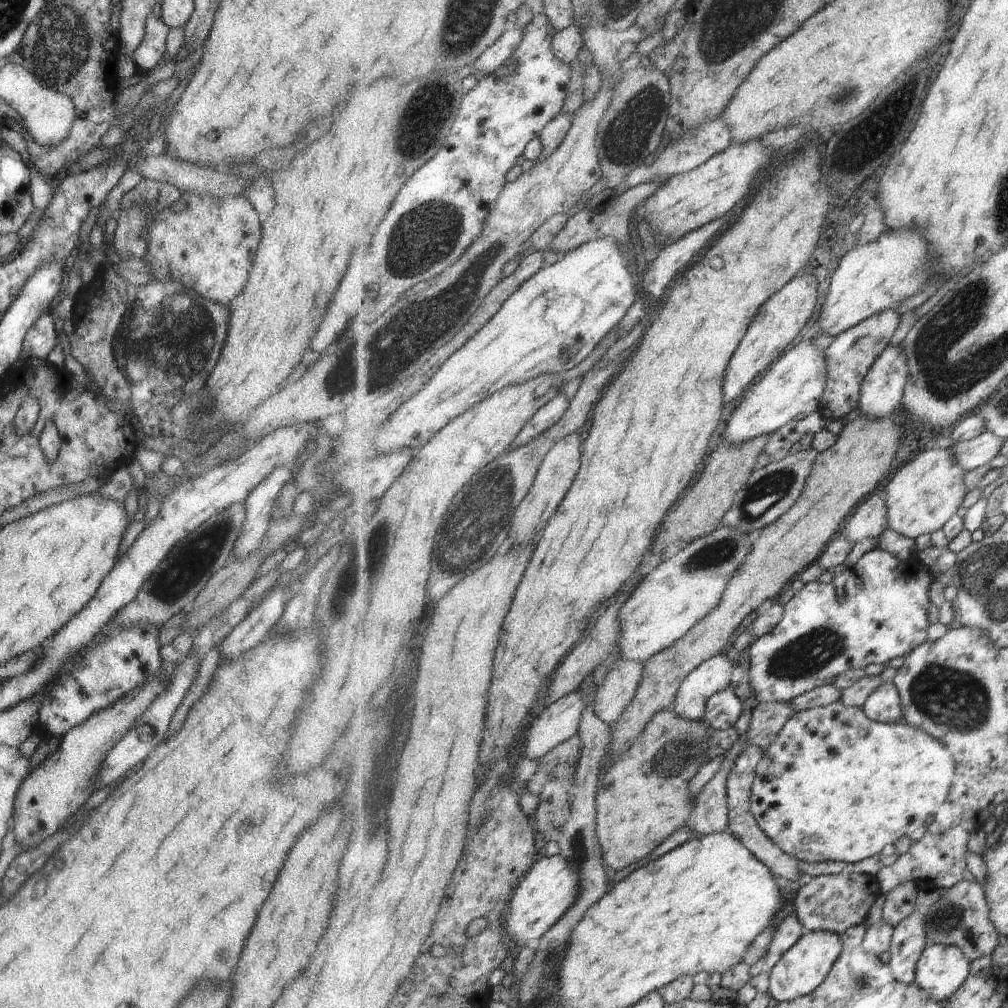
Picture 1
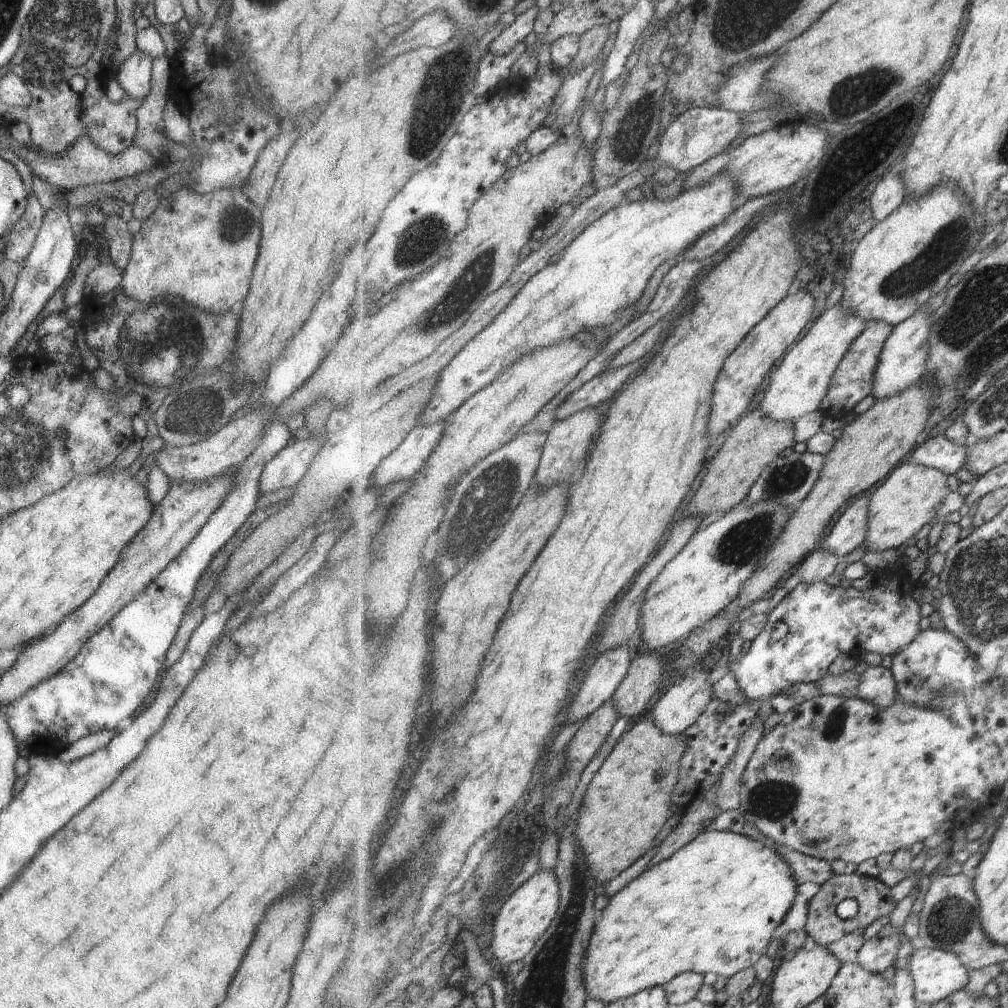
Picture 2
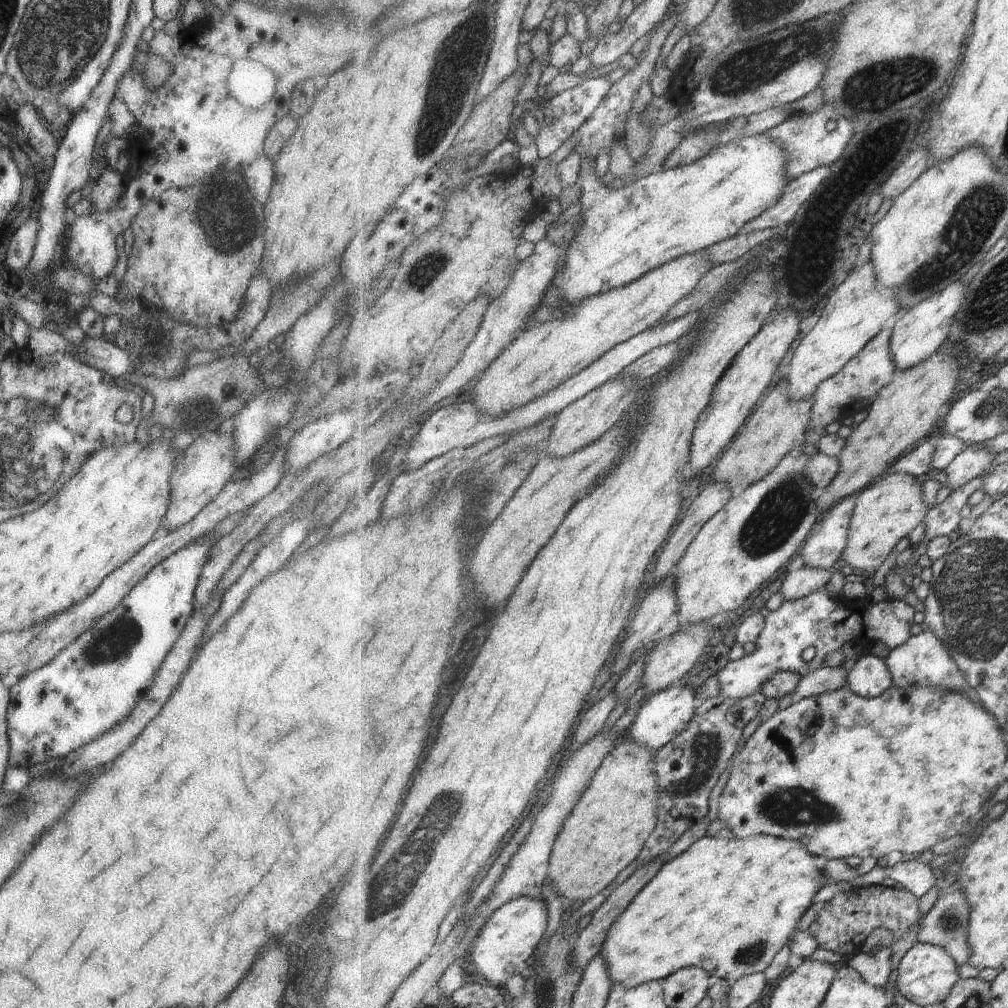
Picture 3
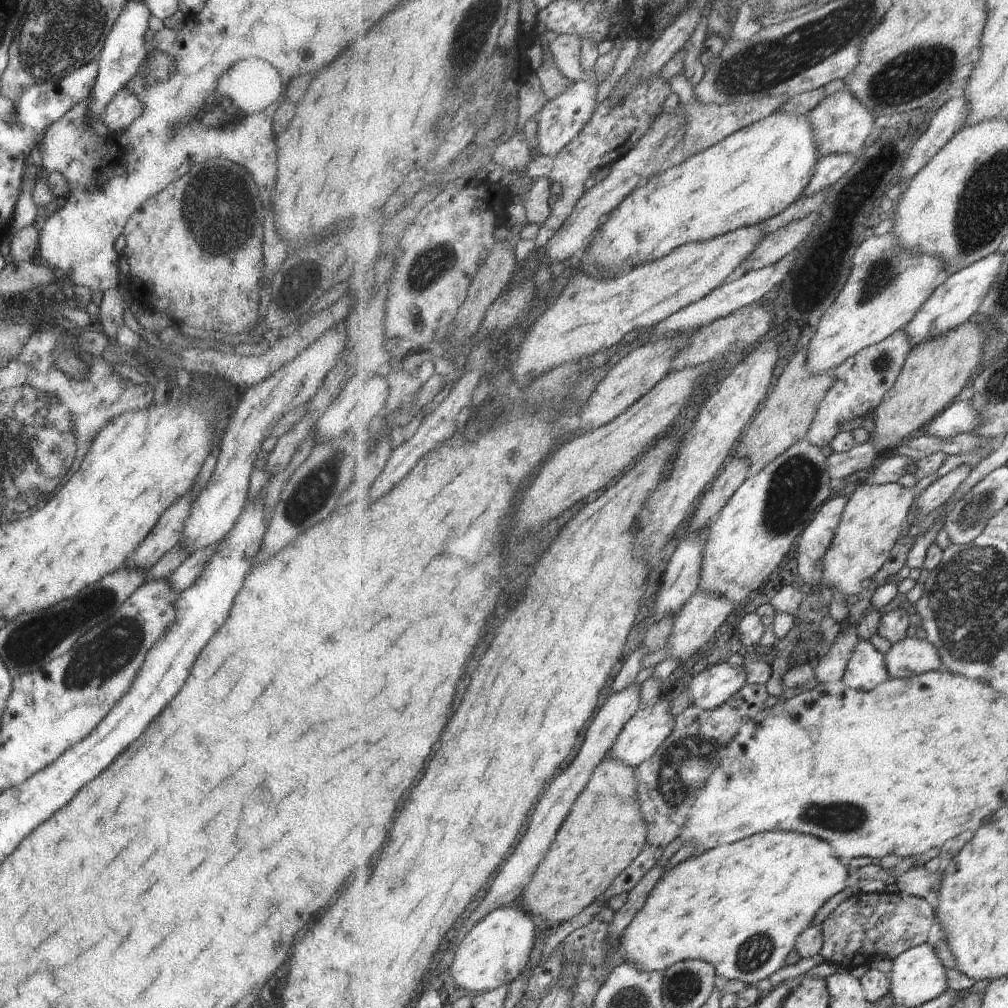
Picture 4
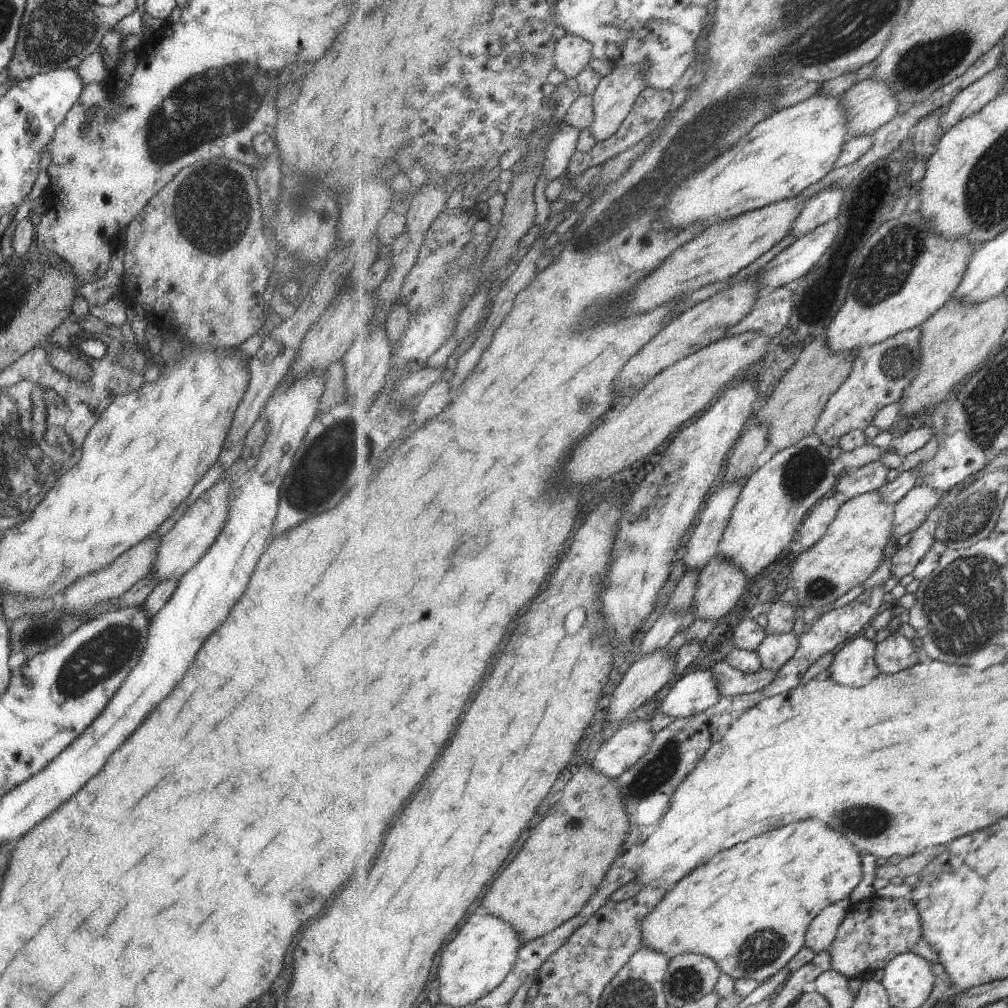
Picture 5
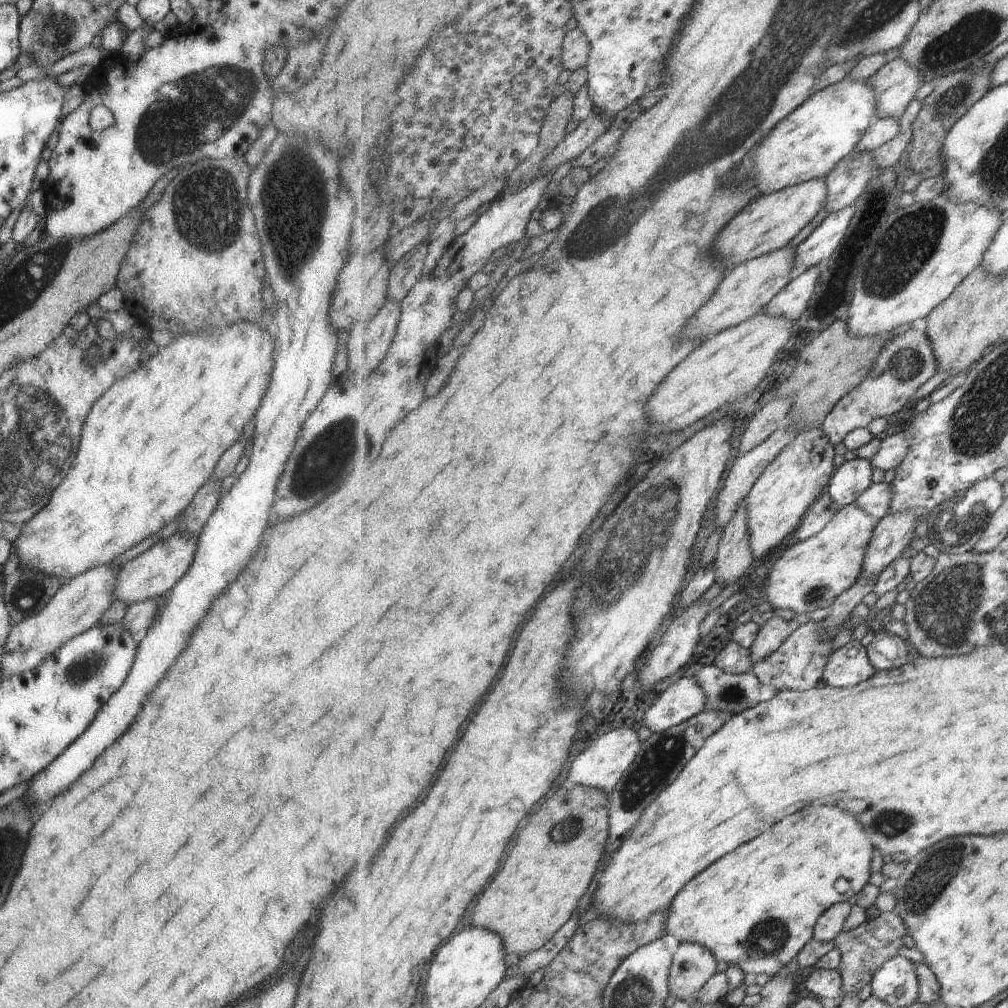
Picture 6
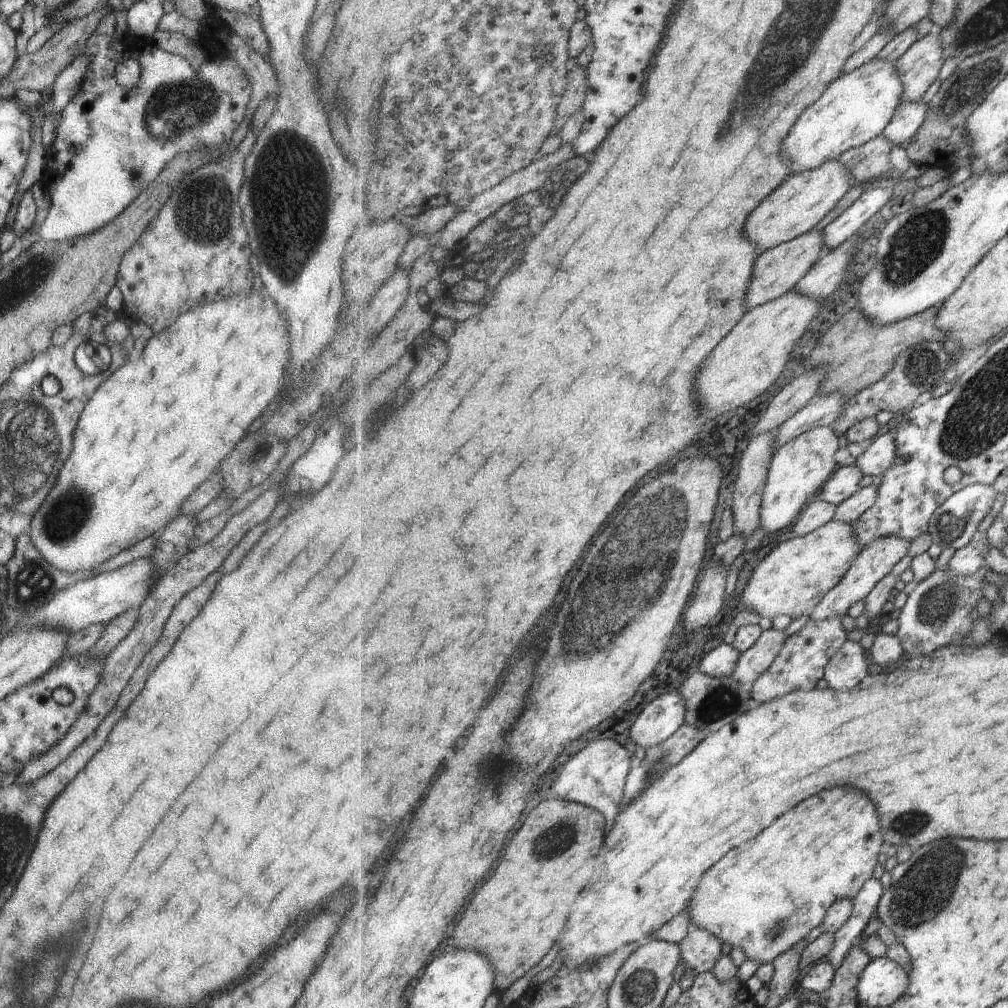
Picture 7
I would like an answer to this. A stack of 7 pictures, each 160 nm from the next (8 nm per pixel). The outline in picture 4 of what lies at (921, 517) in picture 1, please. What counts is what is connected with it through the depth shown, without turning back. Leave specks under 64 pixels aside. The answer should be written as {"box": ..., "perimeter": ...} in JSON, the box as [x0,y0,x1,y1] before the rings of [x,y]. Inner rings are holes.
{"box":[824,483,914,596],"perimeter":[[[862,483],[857,486],[849,497],[846,509],[844,510],[840,525],[836,530],[836,537],[829,547],[824,558],[824,578],[829,583],[830,588],[839,589],[845,596],[861,594],[863,592],[863,582],[873,580],[883,565],[890,558],[891,551],[900,539],[901,530],[905,520],[911,514],[913,506],[914,491],[912,488],[901,486],[898,483],[871,484]]]}

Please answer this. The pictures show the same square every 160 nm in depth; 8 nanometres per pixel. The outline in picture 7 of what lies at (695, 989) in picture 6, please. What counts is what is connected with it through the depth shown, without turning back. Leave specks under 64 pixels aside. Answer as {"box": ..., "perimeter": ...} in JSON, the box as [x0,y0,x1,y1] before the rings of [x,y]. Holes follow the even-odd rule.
{"box":[681,926,723,976],"perimeter":[[[692,926],[690,934],[682,940],[681,950],[683,950],[683,970],[692,970],[694,976],[712,972],[719,959],[723,957],[723,943],[707,930],[695,926]]]}

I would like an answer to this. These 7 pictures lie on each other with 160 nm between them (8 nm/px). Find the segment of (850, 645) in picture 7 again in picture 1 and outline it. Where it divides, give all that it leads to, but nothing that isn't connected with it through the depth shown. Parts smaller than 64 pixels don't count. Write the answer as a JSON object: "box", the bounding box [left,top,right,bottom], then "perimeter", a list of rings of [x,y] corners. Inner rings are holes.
{"box":[862,682,904,722],"perimeter":[[[883,682],[877,690],[873,690],[862,708],[878,722],[904,720],[902,699],[893,682]]]}

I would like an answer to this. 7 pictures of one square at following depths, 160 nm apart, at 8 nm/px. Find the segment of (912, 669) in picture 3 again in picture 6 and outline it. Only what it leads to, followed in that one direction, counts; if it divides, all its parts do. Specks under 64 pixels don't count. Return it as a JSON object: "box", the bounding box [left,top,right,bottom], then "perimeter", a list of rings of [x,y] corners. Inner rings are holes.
{"box":[866,632,909,671],"perimeter":[[[881,632],[875,635],[866,647],[871,662],[879,671],[890,671],[901,668],[909,662],[907,658],[907,644],[903,638],[890,632]]]}

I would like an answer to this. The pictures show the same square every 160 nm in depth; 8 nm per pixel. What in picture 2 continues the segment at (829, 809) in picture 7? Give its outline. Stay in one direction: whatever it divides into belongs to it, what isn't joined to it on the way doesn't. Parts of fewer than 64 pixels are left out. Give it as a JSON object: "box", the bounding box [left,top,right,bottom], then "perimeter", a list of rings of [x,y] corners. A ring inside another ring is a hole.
{"box":[580,828,799,1005],"perimeter":[[[713,828],[705,831],[692,843],[687,844],[679,852],[676,852],[670,859],[648,868],[641,876],[638,876],[625,886],[623,890],[611,896],[608,904],[598,915],[589,946],[587,947],[587,956],[583,957],[580,964],[584,987],[588,992],[588,996],[592,999],[600,999],[606,1005],[610,1005],[635,996],[648,988],[663,987],[670,980],[683,973],[689,972],[704,975],[714,972],[716,975],[725,976],[725,978],[729,979],[734,974],[755,966],[767,954],[767,946],[769,946],[774,932],[779,928],[785,915],[791,910],[792,904],[797,898],[798,886],[799,884],[794,879],[789,864],[780,854],[775,852],[775,849],[763,845],[762,842],[754,841],[742,833],[719,831]]]}

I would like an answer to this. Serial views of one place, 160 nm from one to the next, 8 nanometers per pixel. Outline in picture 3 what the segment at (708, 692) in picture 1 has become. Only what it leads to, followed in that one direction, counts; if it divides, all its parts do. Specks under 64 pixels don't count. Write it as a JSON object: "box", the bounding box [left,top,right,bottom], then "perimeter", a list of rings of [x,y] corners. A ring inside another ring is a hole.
{"box":[625,683,701,753],"perimeter":[[[676,683],[665,690],[656,692],[644,700],[643,706],[625,735],[631,736],[640,745],[647,745],[655,753],[661,750],[669,742],[673,742],[679,734],[685,732],[694,719],[695,712],[701,705],[701,701],[695,697],[695,691],[696,689],[688,687],[684,683]]]}

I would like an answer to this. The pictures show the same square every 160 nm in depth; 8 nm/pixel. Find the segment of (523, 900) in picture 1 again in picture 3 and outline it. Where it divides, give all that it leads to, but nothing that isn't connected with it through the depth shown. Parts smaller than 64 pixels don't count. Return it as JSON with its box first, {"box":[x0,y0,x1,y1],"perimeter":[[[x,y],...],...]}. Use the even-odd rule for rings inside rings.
{"box":[469,896,549,988],"perimeter":[[[532,896],[510,900],[498,908],[481,930],[477,942],[473,944],[472,953],[469,956],[469,963],[473,972],[479,973],[481,978],[490,980],[491,984],[499,988],[503,988],[507,980],[508,983],[510,982],[511,975],[521,974],[527,979],[527,976],[531,974],[533,964],[536,962],[537,950],[539,950],[539,944],[547,932],[549,919],[548,904],[543,899],[536,899]]]}

